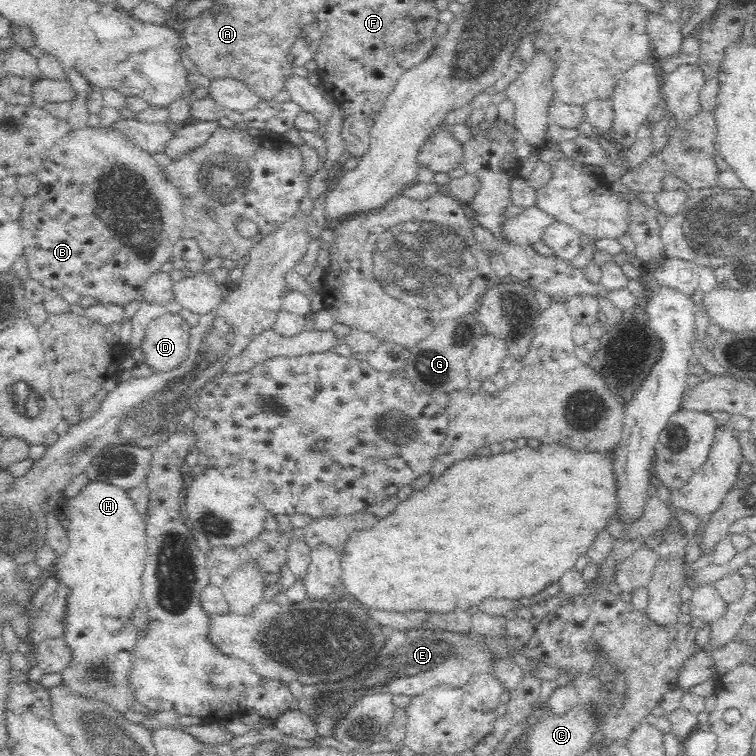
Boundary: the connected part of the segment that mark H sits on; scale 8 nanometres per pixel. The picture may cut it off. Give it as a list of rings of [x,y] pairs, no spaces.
[[[92,479],[78,492],[66,494],[58,514],[66,516],[68,524],[65,527],[69,546],[64,555],[56,558],[53,574],[70,587],[68,616],[66,616],[68,628],[64,638],[74,649],[76,656],[74,662],[61,672],[63,683],[82,695],[96,695],[104,699],[122,713],[128,712],[132,709],[132,706],[128,706],[128,692],[130,692],[127,679],[128,650],[132,650],[135,641],[135,638],[132,640],[132,634],[136,634],[137,629],[129,621],[129,612],[134,604],[141,600],[138,580],[140,580],[140,570],[144,570],[146,521],[137,512],[134,500],[130,498],[126,488],[106,479]]]

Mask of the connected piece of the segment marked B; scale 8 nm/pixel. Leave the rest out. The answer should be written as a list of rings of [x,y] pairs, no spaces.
[[[84,127],[81,129],[70,130],[70,132],[59,140],[55,145],[48,149],[47,157],[44,164],[37,170],[34,175],[40,183],[40,190],[32,196],[28,196],[21,206],[22,211],[18,216],[17,223],[21,228],[21,237],[24,243],[22,256],[26,260],[26,274],[28,278],[36,280],[42,284],[46,290],[55,291],[69,304],[77,304],[86,308],[90,305],[118,305],[128,306],[134,300],[143,298],[143,290],[147,278],[160,270],[164,262],[171,261],[173,246],[180,238],[182,226],[185,224],[185,218],[182,214],[182,194],[178,188],[166,180],[162,166],[158,165],[152,158],[153,154],[142,150],[140,146],[132,144],[128,138],[118,130],[110,130],[102,127]]]

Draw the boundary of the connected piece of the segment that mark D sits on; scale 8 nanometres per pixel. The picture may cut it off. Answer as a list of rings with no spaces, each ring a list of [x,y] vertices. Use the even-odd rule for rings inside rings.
[[[166,311],[146,325],[138,354],[153,374],[176,369],[189,356],[190,332],[189,322],[180,313]]]

